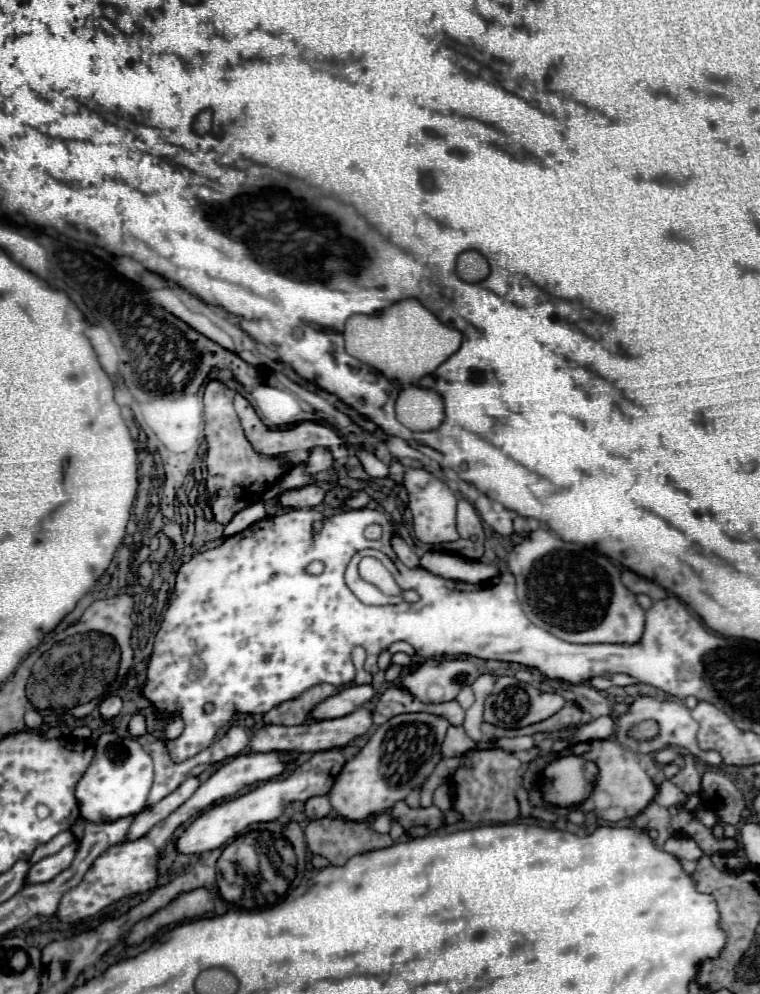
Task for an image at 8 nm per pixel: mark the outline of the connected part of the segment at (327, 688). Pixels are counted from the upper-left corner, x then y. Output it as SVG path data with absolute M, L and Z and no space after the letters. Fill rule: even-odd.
M316 685L296 701L286 701L264 715L264 725L302 725L310 719L310 711L328 697L338 695L334 685Z

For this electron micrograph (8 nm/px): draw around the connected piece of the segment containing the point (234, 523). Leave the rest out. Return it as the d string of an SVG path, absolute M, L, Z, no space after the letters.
M258 501L246 509L242 509L240 513L236 513L236 517L226 525L224 529L224 537L232 537L244 529L248 529L250 525L254 525L256 521L264 519L266 517L266 511L264 511L264 505Z

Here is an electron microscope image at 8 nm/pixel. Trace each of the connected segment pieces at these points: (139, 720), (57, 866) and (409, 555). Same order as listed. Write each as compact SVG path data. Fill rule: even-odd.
M134 715L128 723L128 733L134 735L134 737L140 737L146 733L146 723L144 723L144 717L142 715Z
M70 843L66 845L64 849L60 849L58 853L50 855L50 857L44 857L42 861L34 863L30 867L30 871L26 873L26 883L28 885L36 885L36 883L46 883L50 881L52 877L56 877L56 873L68 869L68 865L72 863L72 857L76 853L78 845L76 843Z
M392 533L390 543L392 543L394 553L398 555L398 559L400 559L406 567L418 567L418 565L420 565L418 555L412 551L412 547L410 547L410 545L408 545L408 543L398 535L398 533Z

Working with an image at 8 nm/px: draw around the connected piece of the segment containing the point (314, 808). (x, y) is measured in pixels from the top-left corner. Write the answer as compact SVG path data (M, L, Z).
M312 797L306 801L306 817L308 819L322 819L326 815L330 815L332 805L328 801L328 797Z

